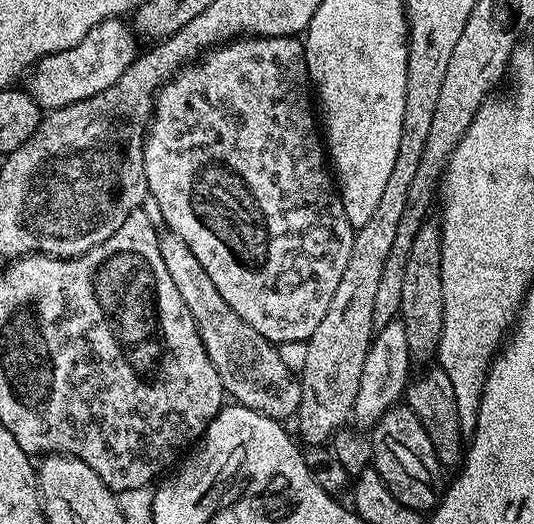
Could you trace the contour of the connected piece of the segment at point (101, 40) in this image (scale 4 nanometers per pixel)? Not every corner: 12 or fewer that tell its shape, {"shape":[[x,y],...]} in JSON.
{"shape":[[122,20],[42,58],[30,88],[49,111],[118,81]]}

